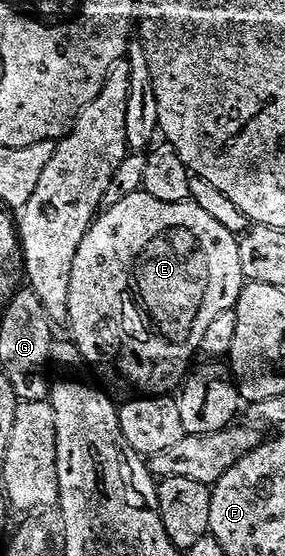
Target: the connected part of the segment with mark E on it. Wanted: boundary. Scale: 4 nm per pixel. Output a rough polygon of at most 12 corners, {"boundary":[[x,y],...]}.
{"boundary":[[142,189],[73,257],[69,338],[182,376],[245,282],[237,235]]}

